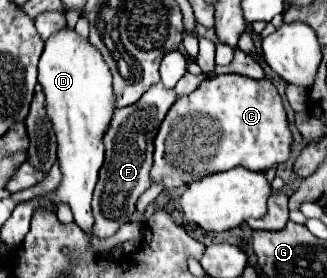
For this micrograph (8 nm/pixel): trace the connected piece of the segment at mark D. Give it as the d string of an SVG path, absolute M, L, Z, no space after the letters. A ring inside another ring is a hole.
M63 28L47 38L45 50L39 60L39 84L45 94L45 112L53 124L55 136L57 136L57 162L61 168L61 182L53 192L47 192L37 198L45 198L51 202L63 202L71 208L75 224L83 232L93 230L93 214L91 214L91 194L95 190L99 170L105 160L105 146L103 136L111 124L113 112L115 112L115 92L111 86L111 70L107 68L101 52L83 36L79 36L71 28Z

